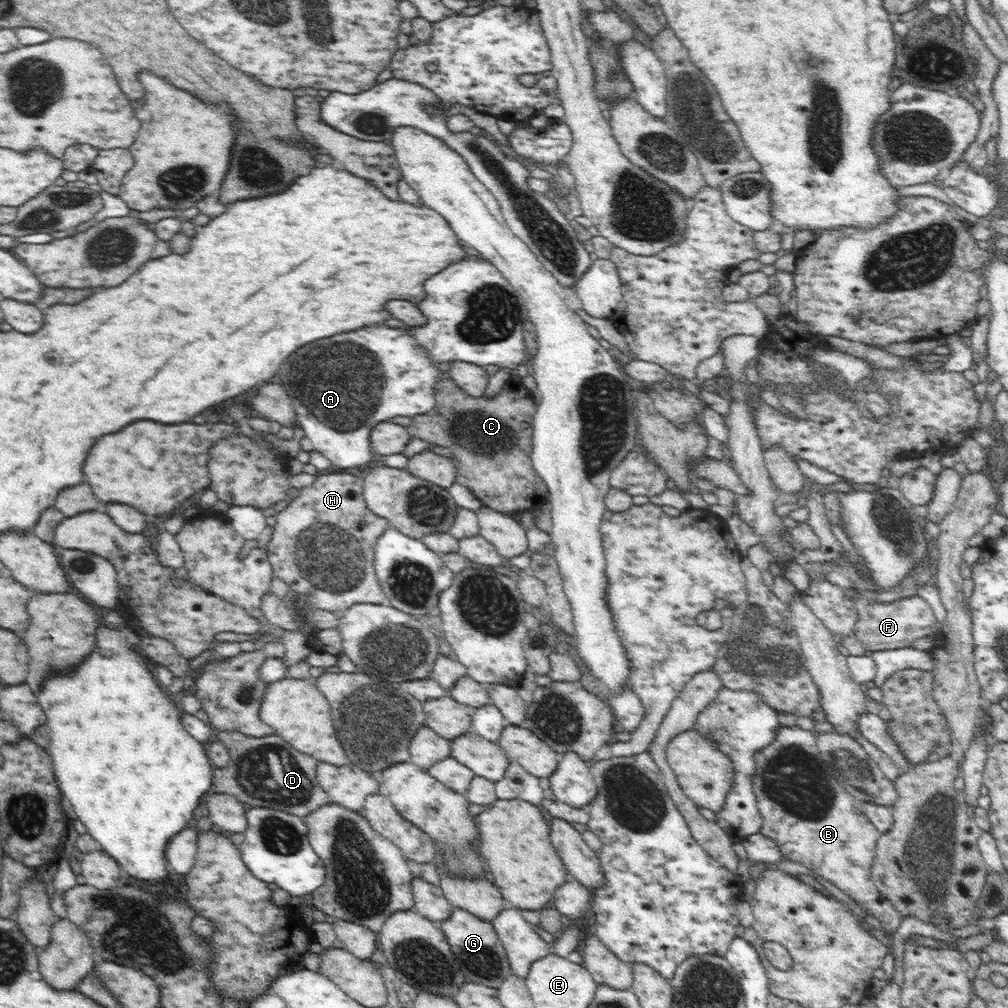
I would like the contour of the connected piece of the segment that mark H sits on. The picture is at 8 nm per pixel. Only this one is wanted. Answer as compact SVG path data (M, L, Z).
M324 474L276 513L276 523L264 551L268 555L273 574L296 591L314 609L341 612L356 603L388 604L383 589L377 581L373 566L376 543L379 536L390 526L389 522L368 510L363 498L363 477L352 474Z

